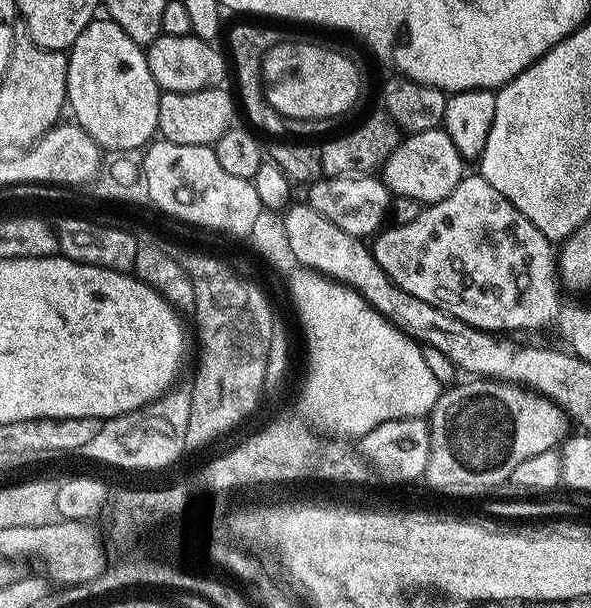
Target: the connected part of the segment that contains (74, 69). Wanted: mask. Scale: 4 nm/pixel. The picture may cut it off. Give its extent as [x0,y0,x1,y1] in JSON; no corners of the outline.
[67,19,160,155]

